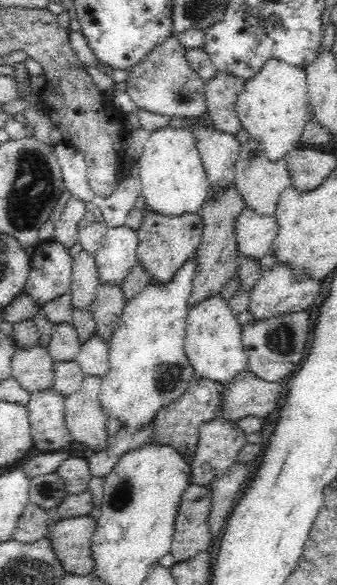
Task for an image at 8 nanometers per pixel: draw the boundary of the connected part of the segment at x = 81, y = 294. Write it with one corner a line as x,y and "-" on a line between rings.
81,250
73,257
72,284
70,287
73,306
87,308
96,295
97,288
102,284
99,267
95,261
95,253

